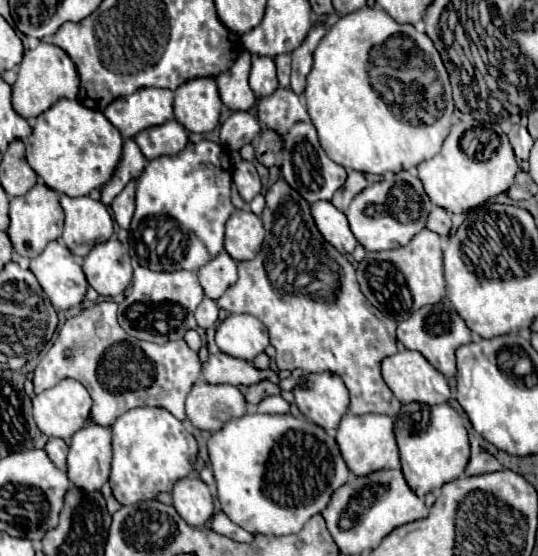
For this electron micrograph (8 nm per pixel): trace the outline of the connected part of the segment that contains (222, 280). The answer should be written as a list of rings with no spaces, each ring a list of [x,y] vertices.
[[[221,250],[219,256],[211,258],[203,268],[199,268],[199,282],[205,290],[205,296],[219,300],[219,296],[237,280],[237,262]]]

